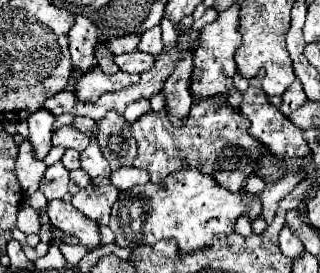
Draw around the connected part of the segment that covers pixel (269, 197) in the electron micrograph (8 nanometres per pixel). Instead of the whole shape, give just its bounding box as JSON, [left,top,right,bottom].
[258,172,302,224]

